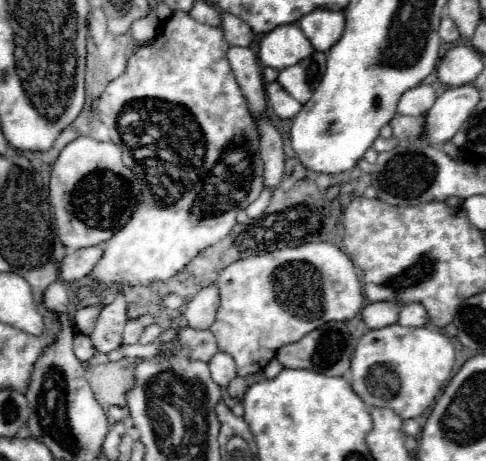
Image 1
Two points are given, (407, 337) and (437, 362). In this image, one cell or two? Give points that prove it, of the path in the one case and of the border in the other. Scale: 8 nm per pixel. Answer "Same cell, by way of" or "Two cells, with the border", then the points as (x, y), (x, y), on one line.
Same cell, by way of (413, 358)

